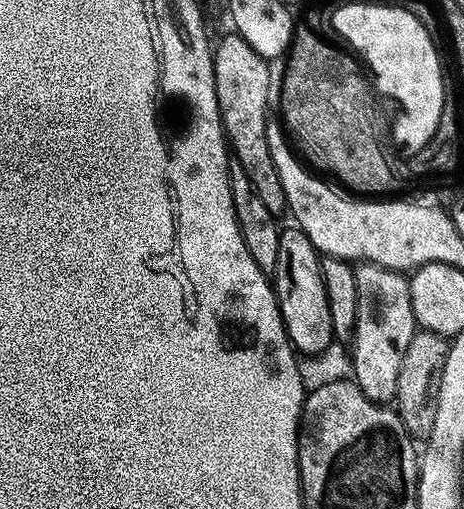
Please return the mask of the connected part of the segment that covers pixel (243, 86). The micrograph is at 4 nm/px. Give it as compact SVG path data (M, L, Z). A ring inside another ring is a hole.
M229 32L219 43L215 43L212 51L212 67L214 68L214 84L218 96L220 122L224 126L224 136L230 147L231 157L250 176L250 184L254 184L254 192L262 196L266 208L277 216L285 213L288 201L286 192L282 192L282 179L278 177L278 168L274 168L274 160L270 160L270 144L266 144L266 124L270 121L268 114L268 93L274 90L274 74L268 71L269 59L254 52L246 40L235 32Z

